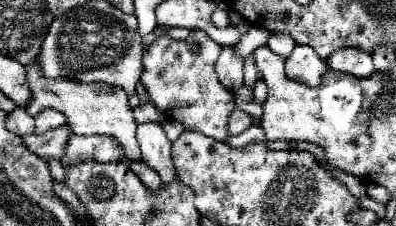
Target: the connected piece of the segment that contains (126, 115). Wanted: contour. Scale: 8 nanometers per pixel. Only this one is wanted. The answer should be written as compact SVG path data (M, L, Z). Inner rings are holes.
M36 64L28 66L26 70L26 80L30 84L30 104L26 106L30 116L36 116L38 112L52 108L58 110L66 116L66 124L70 126L72 134L80 134L80 136L92 136L92 134L104 134L104 136L112 136L118 140L118 146L122 148L122 154L126 160L134 162L134 160L142 160L140 154L140 146L136 140L136 120L132 116L132 108L128 102L128 96L124 94L122 88L116 86L106 86L106 84L80 84L74 80L66 80L66 78L44 78L42 72L38 70Z

